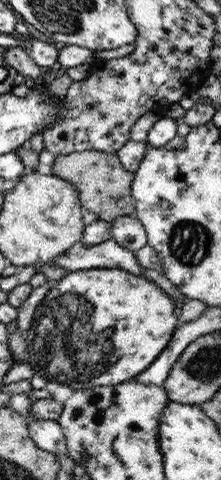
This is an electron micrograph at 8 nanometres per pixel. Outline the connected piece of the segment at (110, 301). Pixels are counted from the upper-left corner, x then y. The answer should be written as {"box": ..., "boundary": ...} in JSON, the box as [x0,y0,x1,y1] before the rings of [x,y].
{"box":[22,268,178,391],"boundary":[[[120,268],[68,272],[45,293],[37,305],[31,325],[22,333],[27,360],[37,373],[72,391],[129,381],[143,372],[172,338],[178,324],[174,307],[173,300],[154,282]]]}

